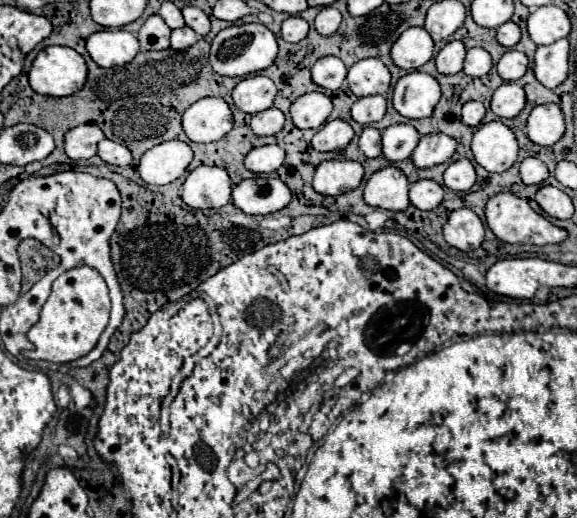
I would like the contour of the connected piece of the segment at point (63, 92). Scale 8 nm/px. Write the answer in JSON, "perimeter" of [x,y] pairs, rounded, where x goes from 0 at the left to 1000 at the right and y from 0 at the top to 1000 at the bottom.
{"perimeter":[[[80,89],[66,100],[49,139],[59,178],[73,185],[121,185],[135,178],[149,154],[146,112],[125,93]]]}

